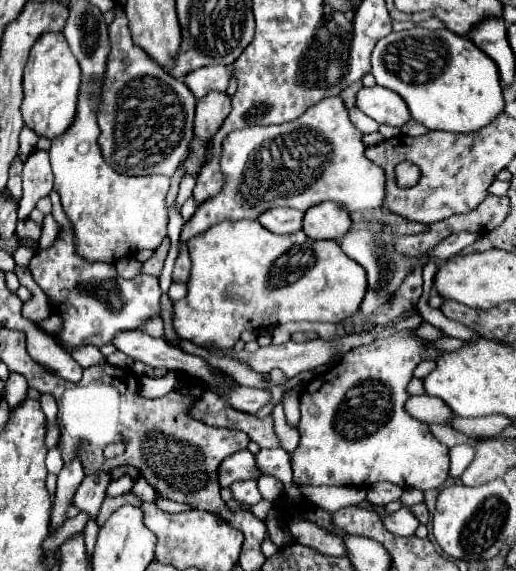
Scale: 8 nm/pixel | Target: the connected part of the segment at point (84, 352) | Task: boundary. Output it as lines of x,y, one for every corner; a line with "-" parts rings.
92,345
81,346
80,348
73,350
70,355
83,369
106,360
99,348

